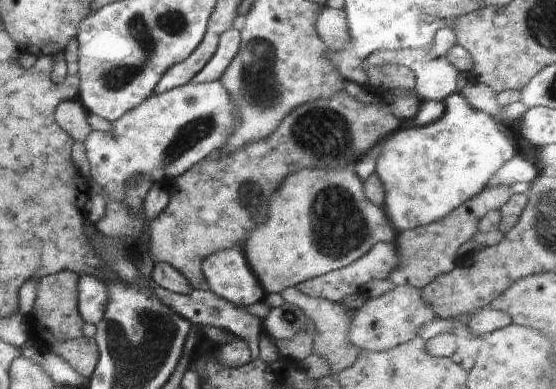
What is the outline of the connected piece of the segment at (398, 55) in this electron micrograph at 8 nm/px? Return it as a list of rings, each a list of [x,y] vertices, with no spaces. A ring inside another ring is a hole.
[[[441,29],[436,31],[434,35],[434,41],[430,45],[430,49],[422,51],[422,49],[398,49],[392,51],[392,49],[386,49],[386,51],[380,49],[380,51],[374,51],[366,58],[366,65],[370,67],[380,67],[380,65],[403,65],[414,71],[414,77],[416,77],[416,91],[418,97],[422,101],[441,101],[443,102],[449,95],[458,93],[458,74],[459,69],[454,67],[450,61],[448,61],[448,51],[458,45],[459,41],[457,35],[453,29]]]

